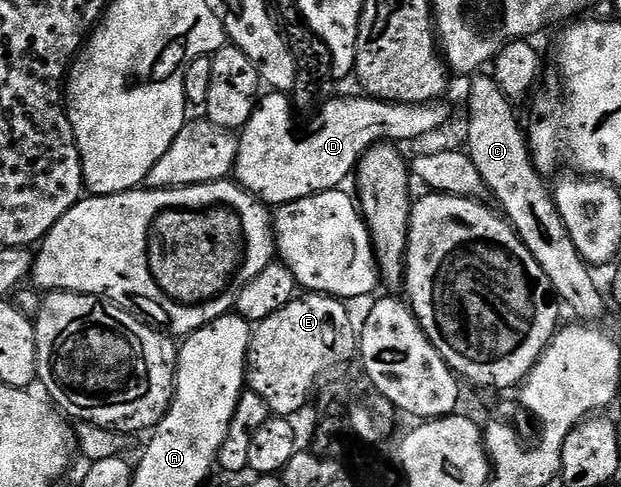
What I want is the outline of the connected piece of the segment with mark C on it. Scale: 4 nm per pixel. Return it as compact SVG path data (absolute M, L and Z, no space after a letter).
M488 73L475 74L471 78L468 91L468 123L465 126L466 152L476 165L478 172L482 175L485 185L491 192L491 196L500 203L499 208L506 216L506 220L512 224L520 242L534 255L538 267L546 271L546 279L550 279L553 294L561 302L568 301L568 305L577 313L579 320L584 323L599 322L599 317L604 313L604 297L592 278L593 270L587 261L582 259L578 247L574 247L574 239L570 239L570 231L566 231L566 223L562 223L562 215L556 207L555 198L552 196L550 187L539 169L532 161L531 149L522 125L514 113L513 102L506 97L501 88L498 87L495 78Z

